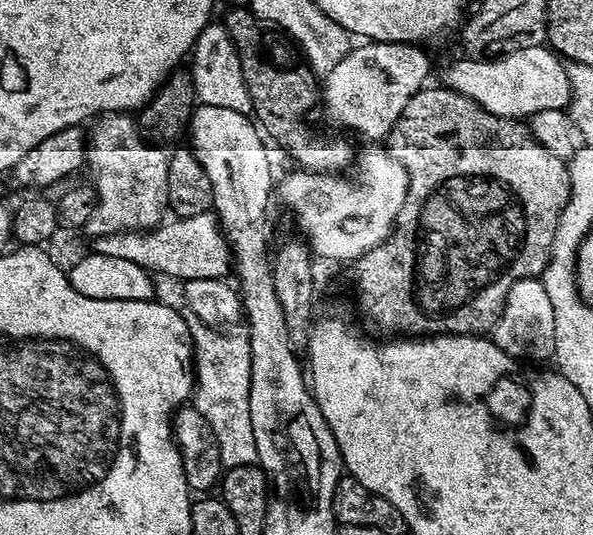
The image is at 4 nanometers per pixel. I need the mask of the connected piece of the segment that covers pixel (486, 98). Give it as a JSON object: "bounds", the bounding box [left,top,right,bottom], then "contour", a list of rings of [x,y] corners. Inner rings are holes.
{"bounds":[446,45,571,120],"contour":[[[546,45],[533,48],[521,48],[521,52],[503,54],[499,58],[469,58],[460,57],[460,62],[455,62],[447,70],[446,89],[455,90],[461,96],[467,96],[502,118],[527,120],[532,114],[541,112],[542,109],[559,109],[566,111],[571,103],[571,86],[567,67],[564,59]]]}

